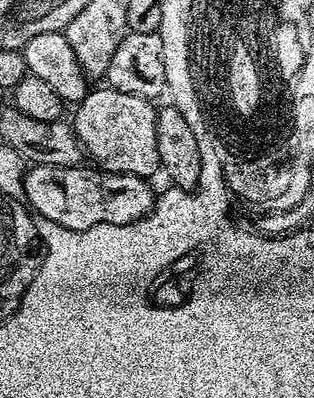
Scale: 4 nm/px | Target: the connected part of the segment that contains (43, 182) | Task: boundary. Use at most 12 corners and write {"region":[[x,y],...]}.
{"region":[[35,165],[23,176],[40,220],[84,231],[155,206],[136,175]]}

